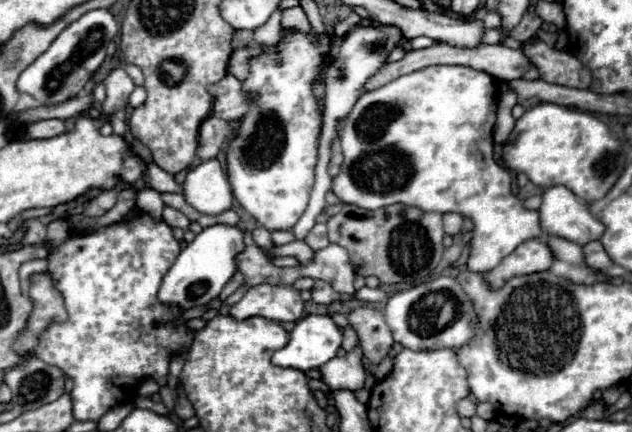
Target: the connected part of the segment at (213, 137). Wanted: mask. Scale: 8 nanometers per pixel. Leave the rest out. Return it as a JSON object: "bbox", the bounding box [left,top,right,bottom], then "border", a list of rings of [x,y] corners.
{"bbox":[197,118,231,160],"border":[[[207,118],[207,120],[201,124],[197,158],[201,158],[201,160],[217,158],[223,140],[225,140],[229,134],[231,134],[229,122],[223,122],[223,120],[217,120],[217,118]]]}

